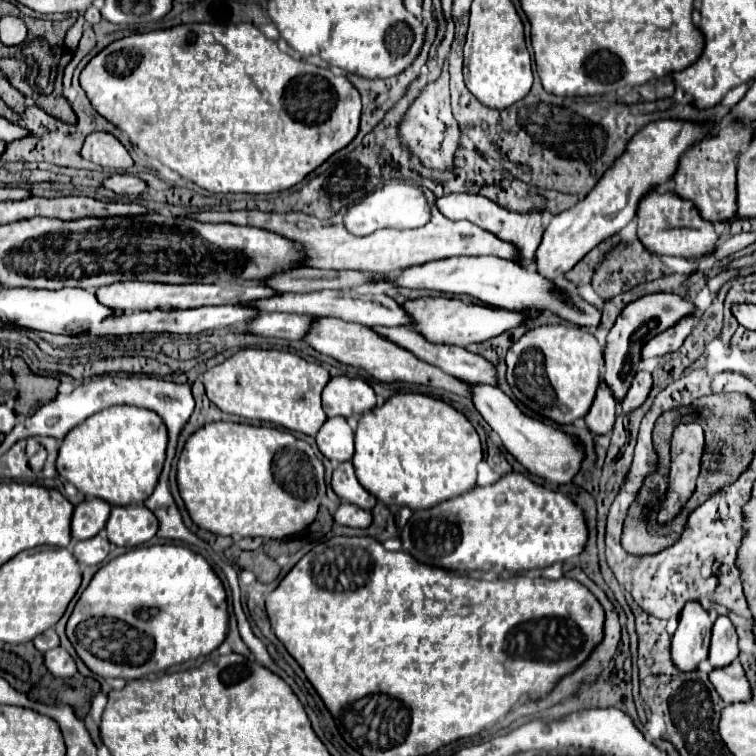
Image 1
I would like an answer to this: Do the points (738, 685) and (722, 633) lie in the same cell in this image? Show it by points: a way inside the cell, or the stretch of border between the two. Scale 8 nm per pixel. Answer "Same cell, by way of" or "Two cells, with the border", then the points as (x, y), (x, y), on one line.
Two cells, with the border (713, 669), (725, 668), (726, 666), (728, 666), (728, 664), (734, 663), (738, 659)

